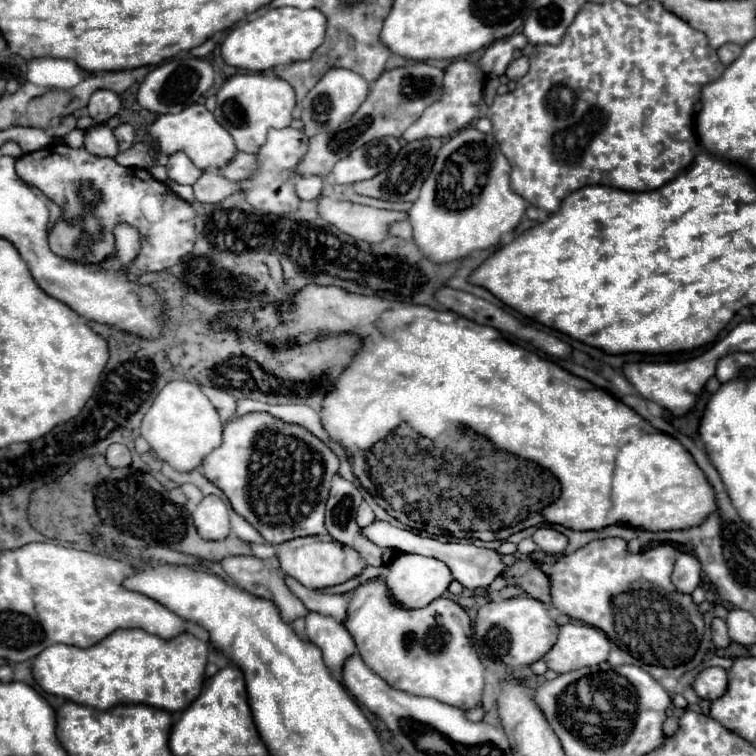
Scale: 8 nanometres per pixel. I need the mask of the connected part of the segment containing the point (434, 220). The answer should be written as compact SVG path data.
M465 127L457 135L453 135L439 151L439 157L435 159L435 165L423 183L419 199L413 203L413 207L407 213L407 219L413 227L413 241L415 245L433 261L433 263L447 263L461 257L467 257L473 251L489 249L493 247L503 233L513 231L523 213L527 203L523 197L519 197L511 185L509 185L511 165L507 157L503 157L499 143L491 133L481 133L475 127Z

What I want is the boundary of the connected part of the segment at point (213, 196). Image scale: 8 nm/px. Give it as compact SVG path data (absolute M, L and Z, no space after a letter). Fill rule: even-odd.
M205 171L199 181L193 185L195 191L195 201L199 203L219 203L225 197L229 197L231 193L235 193L237 185L229 179L225 179L223 175L219 175L217 171Z

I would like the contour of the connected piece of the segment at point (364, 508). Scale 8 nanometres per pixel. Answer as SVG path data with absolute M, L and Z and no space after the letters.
M363 501L363 503L359 505L359 511L357 511L357 523L359 523L361 527L367 527L367 525L371 525L371 521L375 521L375 513L373 513L371 507Z

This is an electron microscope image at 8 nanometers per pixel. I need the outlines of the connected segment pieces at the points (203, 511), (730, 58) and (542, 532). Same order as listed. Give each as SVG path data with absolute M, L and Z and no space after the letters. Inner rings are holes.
M215 495L203 497L193 511L197 533L207 541L223 541L229 537L229 513L223 499Z
M725 43L725 45L721 45L717 49L717 55L719 55L721 63L727 67L727 65L731 65L741 55L741 47L735 45L735 43Z
M539 527L535 533L533 533L533 541L537 543L539 551L545 551L545 553L551 553L551 555L559 555L565 551L567 547L567 537L551 527Z

